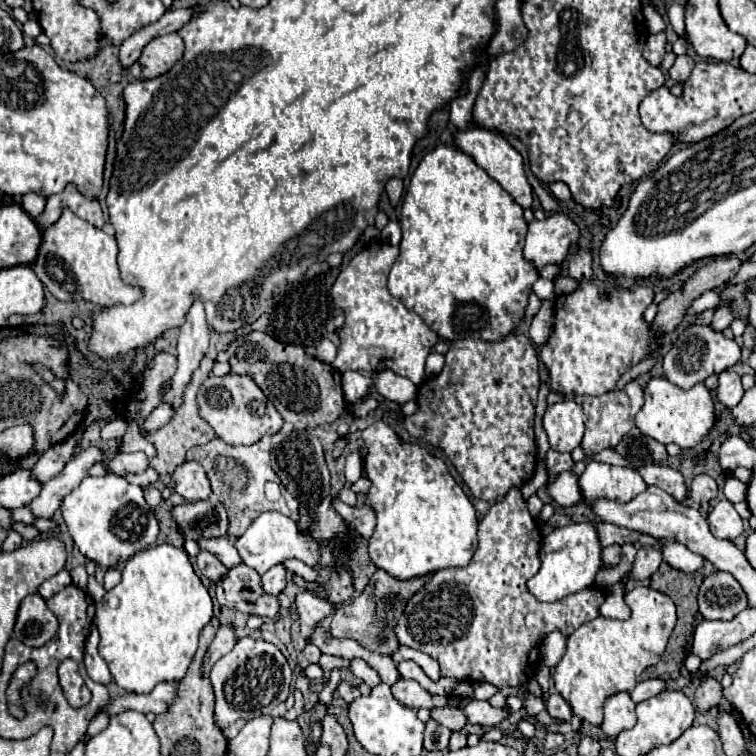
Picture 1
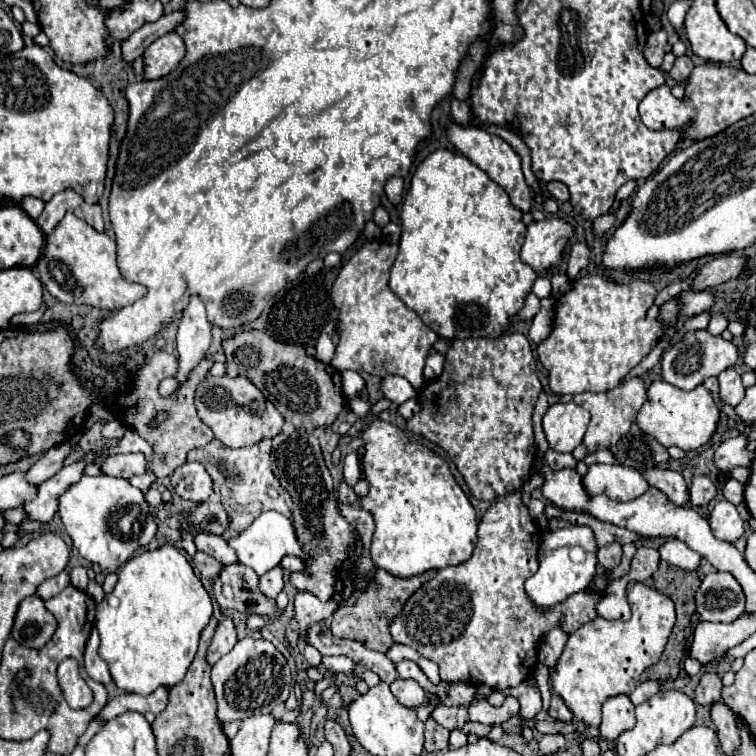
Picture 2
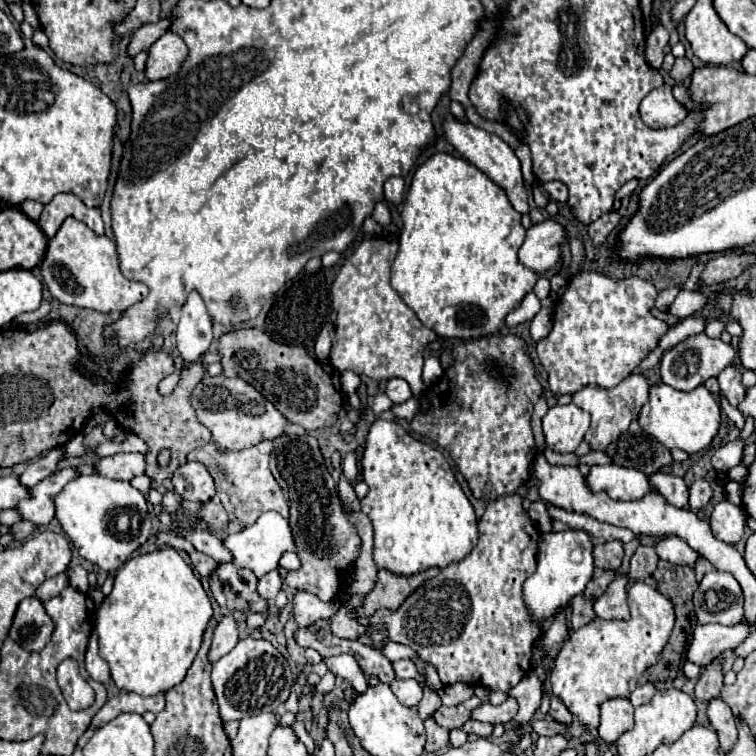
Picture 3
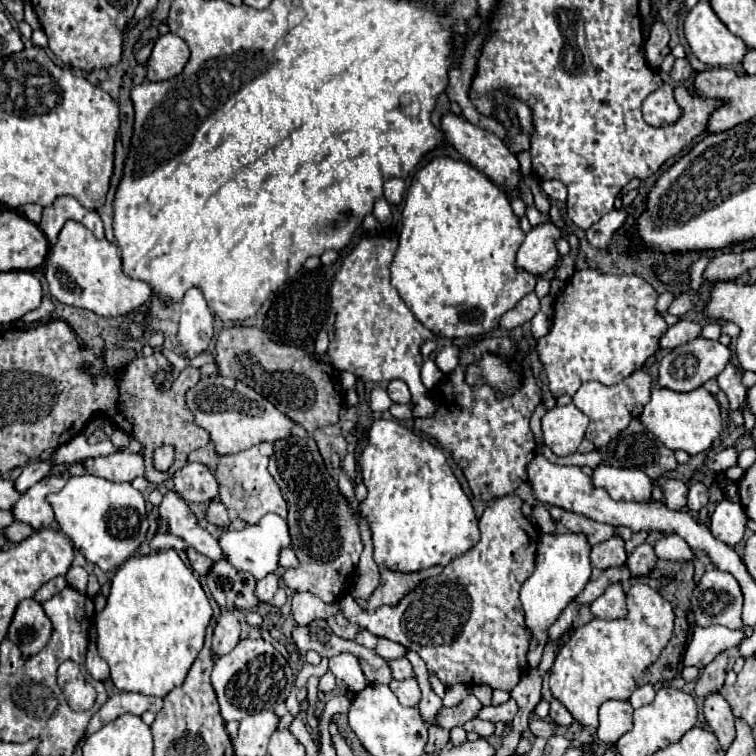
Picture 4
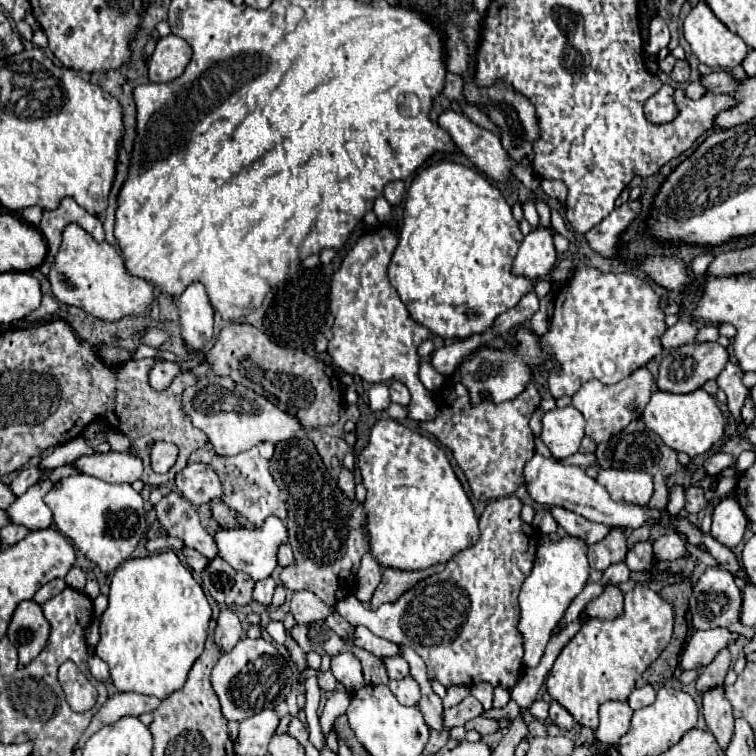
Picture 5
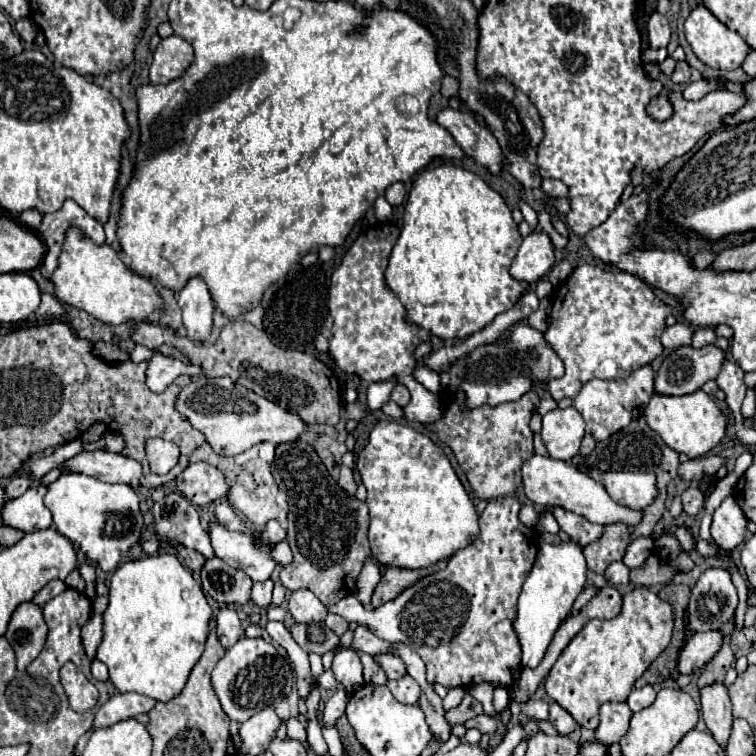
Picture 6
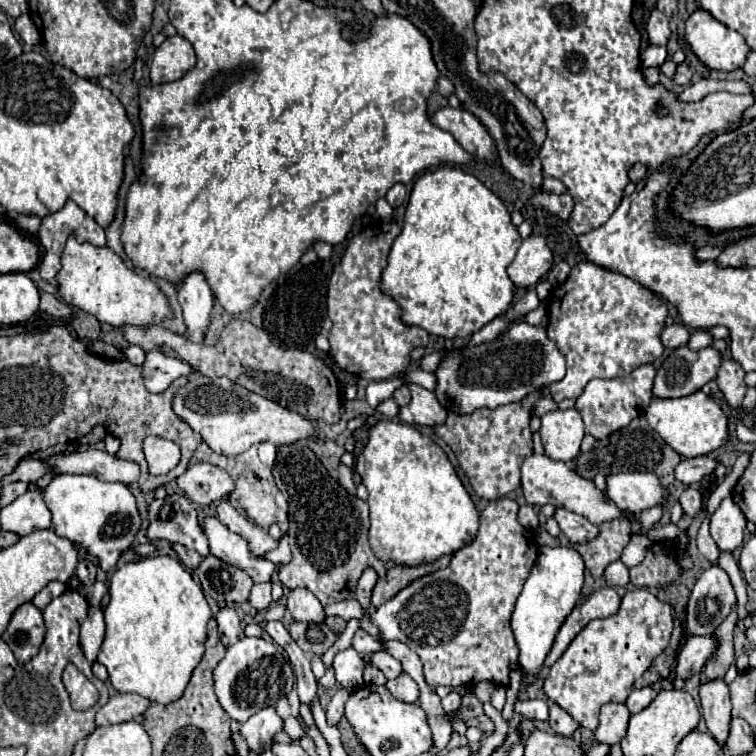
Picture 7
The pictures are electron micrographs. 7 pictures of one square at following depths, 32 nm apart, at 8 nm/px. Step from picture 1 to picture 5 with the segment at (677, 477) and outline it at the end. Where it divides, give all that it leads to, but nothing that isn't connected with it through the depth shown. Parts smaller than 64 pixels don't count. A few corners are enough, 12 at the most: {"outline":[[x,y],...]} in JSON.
{"outline":[[674,486],[668,500],[668,512],[678,516],[684,508],[684,490]]}

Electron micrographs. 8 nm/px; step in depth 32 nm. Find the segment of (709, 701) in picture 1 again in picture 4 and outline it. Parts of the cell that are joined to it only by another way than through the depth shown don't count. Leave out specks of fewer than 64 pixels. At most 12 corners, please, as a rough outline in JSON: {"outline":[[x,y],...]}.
{"outline":[[720,652],[696,680],[696,696],[720,690],[728,654]]}

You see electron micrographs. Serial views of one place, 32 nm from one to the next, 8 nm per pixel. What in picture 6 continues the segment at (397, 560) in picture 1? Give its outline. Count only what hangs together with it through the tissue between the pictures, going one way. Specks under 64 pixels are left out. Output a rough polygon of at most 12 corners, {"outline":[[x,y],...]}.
{"outline":[[380,420],[356,460],[380,564],[424,568],[479,514],[426,434]]}

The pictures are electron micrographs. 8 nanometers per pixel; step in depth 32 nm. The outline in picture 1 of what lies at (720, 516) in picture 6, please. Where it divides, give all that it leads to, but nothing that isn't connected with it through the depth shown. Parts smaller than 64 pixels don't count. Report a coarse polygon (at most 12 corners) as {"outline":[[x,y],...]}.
{"outline":[[722,498],[708,514],[716,538],[734,540],[742,534],[742,518]]}

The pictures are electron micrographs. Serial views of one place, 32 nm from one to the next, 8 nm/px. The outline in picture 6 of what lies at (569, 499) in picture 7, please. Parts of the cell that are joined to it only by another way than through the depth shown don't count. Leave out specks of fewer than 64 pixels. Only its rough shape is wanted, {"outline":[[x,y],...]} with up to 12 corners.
{"outline":[[534,454],[522,466],[524,494],[594,524],[636,526],[620,508],[576,466]]}

